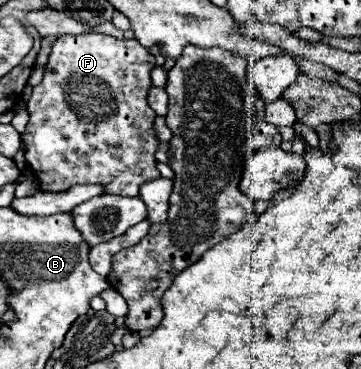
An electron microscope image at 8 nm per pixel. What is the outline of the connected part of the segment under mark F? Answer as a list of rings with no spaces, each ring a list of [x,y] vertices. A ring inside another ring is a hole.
[[[102,33],[62,35],[56,39],[44,79],[26,101],[30,121],[22,137],[26,143],[26,161],[38,177],[40,191],[60,193],[68,191],[72,185],[98,183],[104,185],[104,195],[136,197],[144,181],[160,177],[154,159],[158,147],[154,133],[156,113],[146,101],[148,89],[152,87],[150,71],[154,65],[156,61],[148,49],[134,39],[120,41]]]

